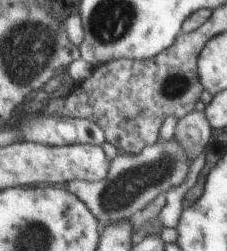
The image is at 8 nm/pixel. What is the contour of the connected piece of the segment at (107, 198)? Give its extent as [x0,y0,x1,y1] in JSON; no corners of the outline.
[66,138,194,225]

